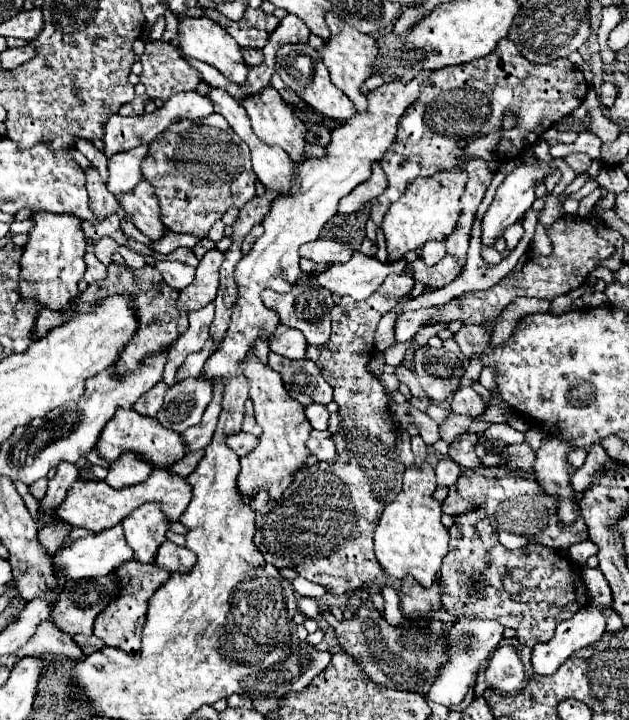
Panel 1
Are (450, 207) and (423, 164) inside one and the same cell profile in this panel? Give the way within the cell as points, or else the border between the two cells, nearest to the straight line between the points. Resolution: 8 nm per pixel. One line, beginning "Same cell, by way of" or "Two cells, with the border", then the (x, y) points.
Two cells, with the border (406, 189), (407, 185), (410, 185), (416, 178), (428, 177), (437, 174), (439, 171), (444, 170), (452, 171), (455, 170), (455, 167), (458, 167)

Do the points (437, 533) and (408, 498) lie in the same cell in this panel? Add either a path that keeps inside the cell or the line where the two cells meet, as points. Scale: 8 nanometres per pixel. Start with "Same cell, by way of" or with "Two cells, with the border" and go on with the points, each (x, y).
Same cell, by way of (413, 523), (404, 501)

